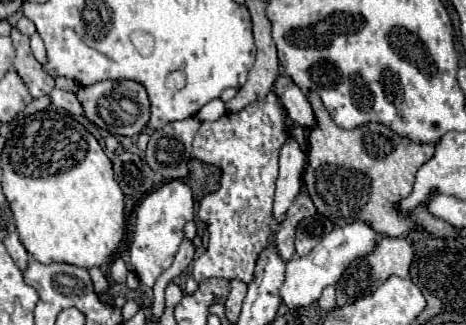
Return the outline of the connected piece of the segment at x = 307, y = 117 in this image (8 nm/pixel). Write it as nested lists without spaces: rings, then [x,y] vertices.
[[[279,76],[273,84],[273,90],[277,94],[277,98],[281,100],[281,104],[285,106],[289,118],[303,126],[303,128],[313,128],[315,126],[315,114],[313,108],[307,100],[307,96],[299,90],[299,86],[291,80],[291,76]]]

